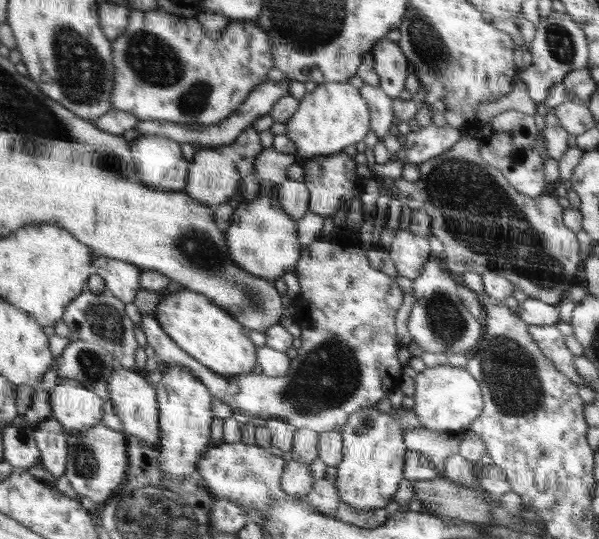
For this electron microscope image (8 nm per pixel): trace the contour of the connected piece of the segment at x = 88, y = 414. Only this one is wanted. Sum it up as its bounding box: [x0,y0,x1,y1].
[50,379,105,433]

